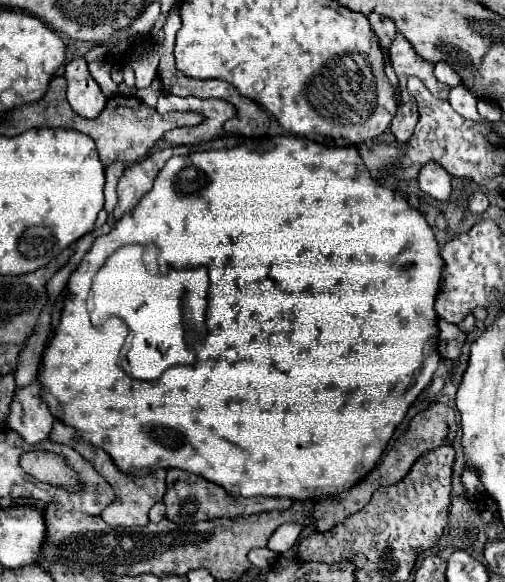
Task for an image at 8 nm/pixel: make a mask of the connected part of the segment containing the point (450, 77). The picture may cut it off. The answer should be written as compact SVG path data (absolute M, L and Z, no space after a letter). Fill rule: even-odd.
M438 62L438 64L434 66L434 76L436 76L440 82L448 84L448 86L458 86L458 84L462 84L460 74L458 74L450 64L446 64L446 62Z

